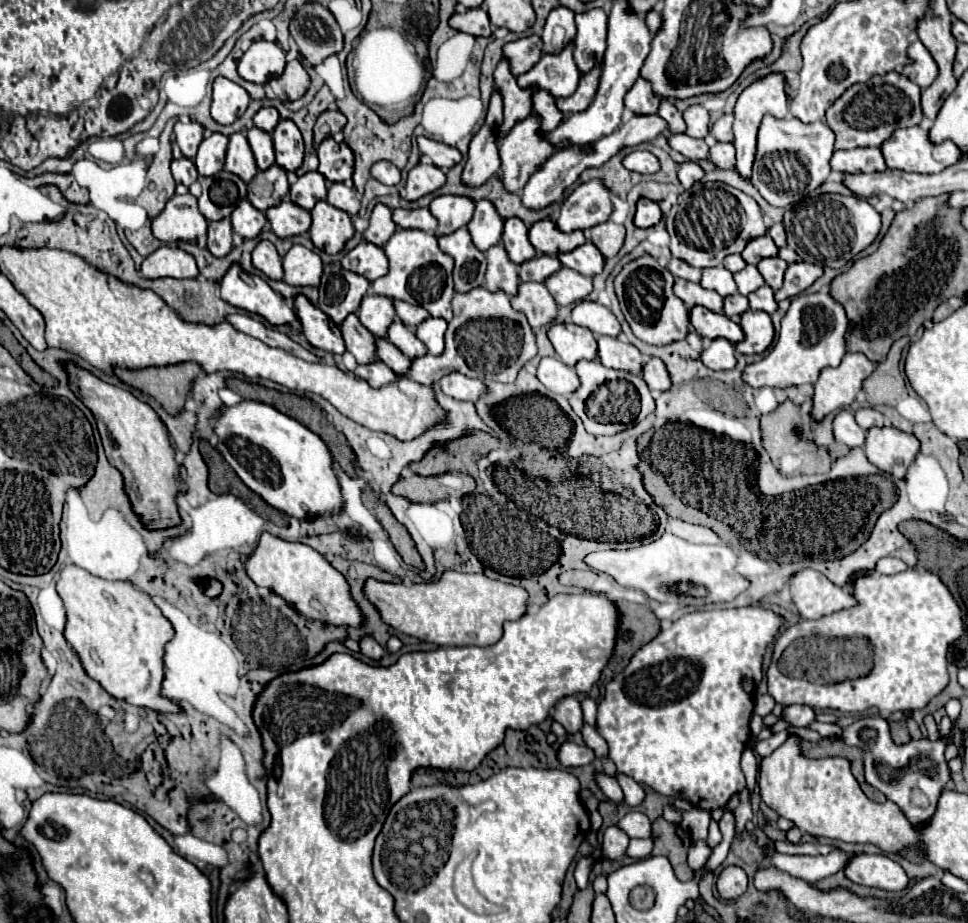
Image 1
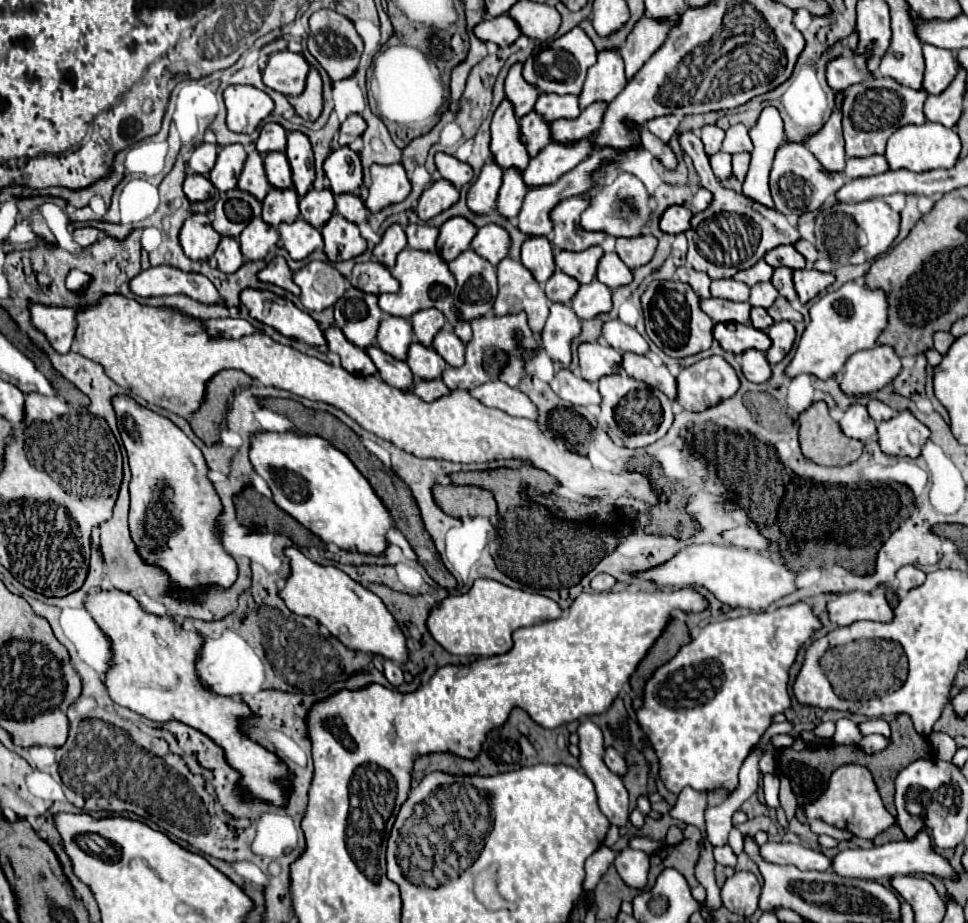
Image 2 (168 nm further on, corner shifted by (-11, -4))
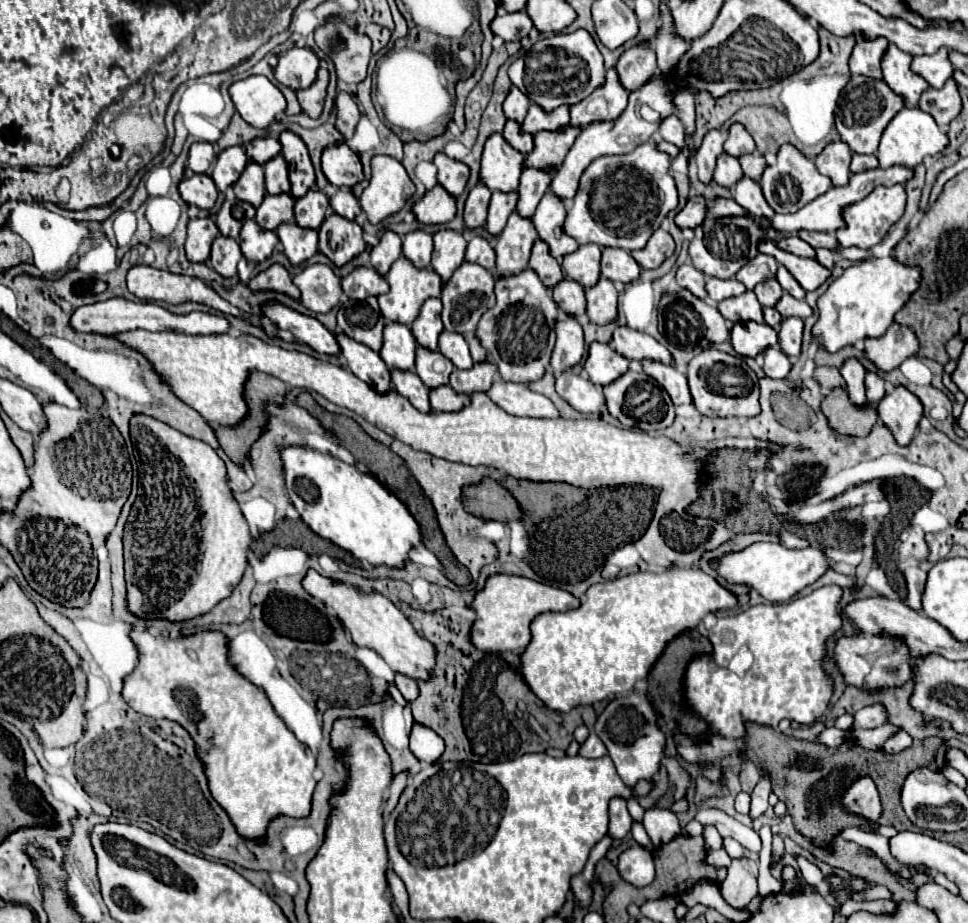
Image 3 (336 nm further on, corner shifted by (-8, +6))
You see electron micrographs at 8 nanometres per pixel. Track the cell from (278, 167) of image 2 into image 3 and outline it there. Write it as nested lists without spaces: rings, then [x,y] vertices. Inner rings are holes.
[[[281,154],[271,158],[267,164],[263,164],[265,170],[265,186],[269,194],[279,194],[279,192],[289,192],[289,176],[287,176],[287,162],[283,160]]]

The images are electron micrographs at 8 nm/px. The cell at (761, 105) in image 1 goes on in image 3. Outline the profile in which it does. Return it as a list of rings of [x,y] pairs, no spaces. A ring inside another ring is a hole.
[[[743,176],[737,184],[735,184],[735,190],[733,190],[733,198],[739,206],[743,206],[749,214],[755,214],[755,216],[767,216],[767,218],[773,218],[775,212],[773,208],[767,204],[763,192],[761,192],[761,184],[749,176]]]

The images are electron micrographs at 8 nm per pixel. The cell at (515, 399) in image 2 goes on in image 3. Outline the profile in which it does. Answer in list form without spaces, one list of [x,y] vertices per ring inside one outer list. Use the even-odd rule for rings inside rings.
[[[499,376],[493,380],[491,388],[485,394],[499,408],[515,416],[531,416],[531,418],[557,418],[559,416],[557,408],[547,396],[529,390],[529,386],[525,384],[505,382]]]

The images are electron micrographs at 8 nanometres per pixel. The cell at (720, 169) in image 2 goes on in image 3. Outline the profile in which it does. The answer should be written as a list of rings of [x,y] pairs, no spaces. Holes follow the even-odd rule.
[[[723,152],[719,158],[717,158],[717,166],[715,166],[715,172],[713,172],[713,180],[721,186],[735,186],[735,182],[743,178],[743,170],[739,166],[739,160],[735,156],[729,156],[727,152]]]

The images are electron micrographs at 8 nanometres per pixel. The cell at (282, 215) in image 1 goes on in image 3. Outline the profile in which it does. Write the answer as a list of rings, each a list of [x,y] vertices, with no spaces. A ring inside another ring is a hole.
[[[283,222],[275,232],[291,264],[301,264],[317,252],[319,236],[313,228],[301,228],[295,222]]]

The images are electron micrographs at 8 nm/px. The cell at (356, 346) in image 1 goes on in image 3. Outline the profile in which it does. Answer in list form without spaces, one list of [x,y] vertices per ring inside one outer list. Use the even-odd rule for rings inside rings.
[[[391,368],[391,382],[393,388],[405,396],[415,408],[419,408],[421,412],[429,412],[429,400],[427,400],[427,392],[429,388],[419,380],[419,376],[415,372],[407,372],[407,370],[399,370],[399,368]]]

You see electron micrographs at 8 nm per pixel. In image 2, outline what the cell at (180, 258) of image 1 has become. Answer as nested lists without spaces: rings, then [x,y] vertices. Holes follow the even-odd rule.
[[[152,266],[134,276],[128,284],[130,292],[140,298],[186,294],[202,304],[224,304],[214,284],[202,274],[188,274],[172,266]]]

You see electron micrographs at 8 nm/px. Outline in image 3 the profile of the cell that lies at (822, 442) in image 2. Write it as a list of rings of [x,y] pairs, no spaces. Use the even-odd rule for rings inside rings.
[[[833,388],[821,402],[821,412],[827,416],[829,426],[845,436],[867,436],[877,420],[877,412],[871,406],[855,408],[841,388]]]

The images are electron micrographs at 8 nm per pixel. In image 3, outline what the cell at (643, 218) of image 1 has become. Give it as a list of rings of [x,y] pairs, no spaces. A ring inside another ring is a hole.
[[[695,196],[689,198],[683,210],[675,216],[675,224],[679,228],[695,228],[705,220],[705,198]]]

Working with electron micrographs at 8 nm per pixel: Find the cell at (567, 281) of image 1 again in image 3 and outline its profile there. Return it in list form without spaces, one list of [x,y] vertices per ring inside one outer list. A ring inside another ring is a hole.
[[[601,278],[595,286],[585,290],[587,318],[593,324],[607,324],[617,316],[617,290],[611,280]]]

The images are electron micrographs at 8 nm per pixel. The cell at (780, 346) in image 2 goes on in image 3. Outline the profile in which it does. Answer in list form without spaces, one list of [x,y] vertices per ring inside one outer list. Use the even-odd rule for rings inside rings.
[[[783,318],[779,330],[779,346],[785,356],[791,360],[799,356],[801,350],[801,334],[803,334],[803,320],[801,318]]]

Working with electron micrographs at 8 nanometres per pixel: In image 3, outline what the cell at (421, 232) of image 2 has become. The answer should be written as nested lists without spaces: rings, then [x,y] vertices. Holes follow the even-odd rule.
[[[421,228],[411,230],[403,236],[403,256],[407,256],[415,266],[429,266],[433,252],[433,236]]]

